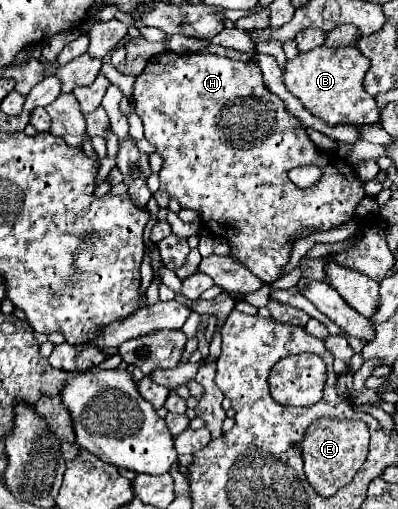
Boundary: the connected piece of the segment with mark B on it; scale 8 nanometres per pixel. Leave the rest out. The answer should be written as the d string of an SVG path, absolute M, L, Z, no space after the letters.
M321 45L307 53L299 53L295 59L287 61L283 83L287 91L293 93L311 115L323 119L325 123L367 125L375 123L379 117L375 99L367 95L367 91L363 89L363 77L367 69L369 69L369 59L357 47L329 49Z

